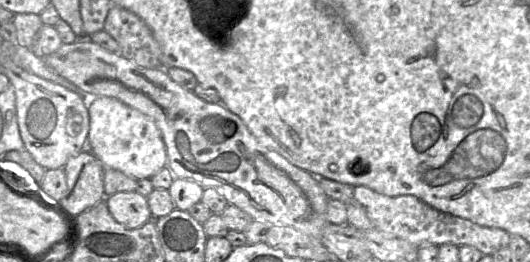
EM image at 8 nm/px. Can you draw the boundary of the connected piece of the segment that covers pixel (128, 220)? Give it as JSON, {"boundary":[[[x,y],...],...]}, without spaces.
{"boundary":[[[137,191],[117,192],[105,198],[113,218],[125,228],[140,228],[152,218],[147,197]]]}

